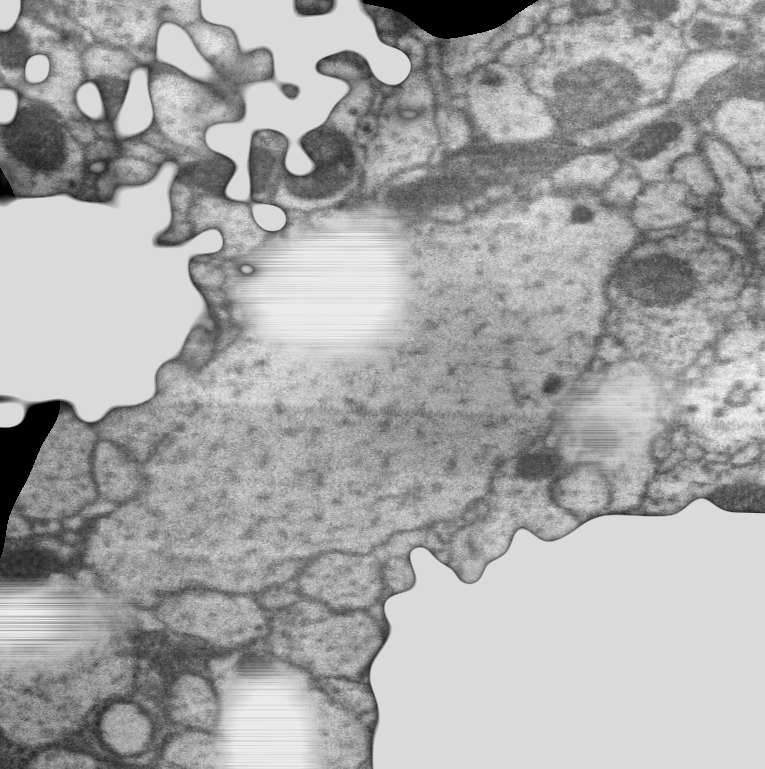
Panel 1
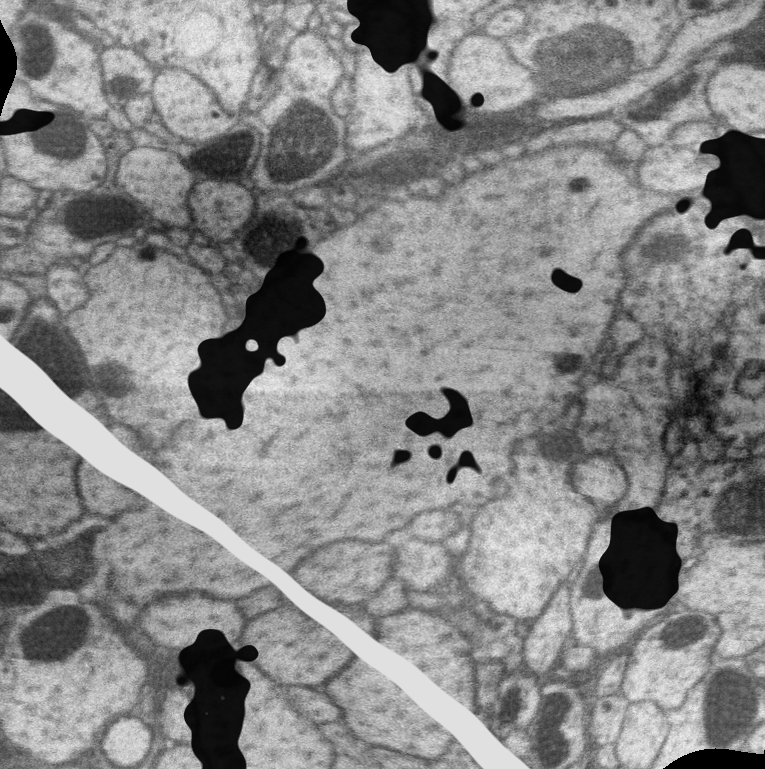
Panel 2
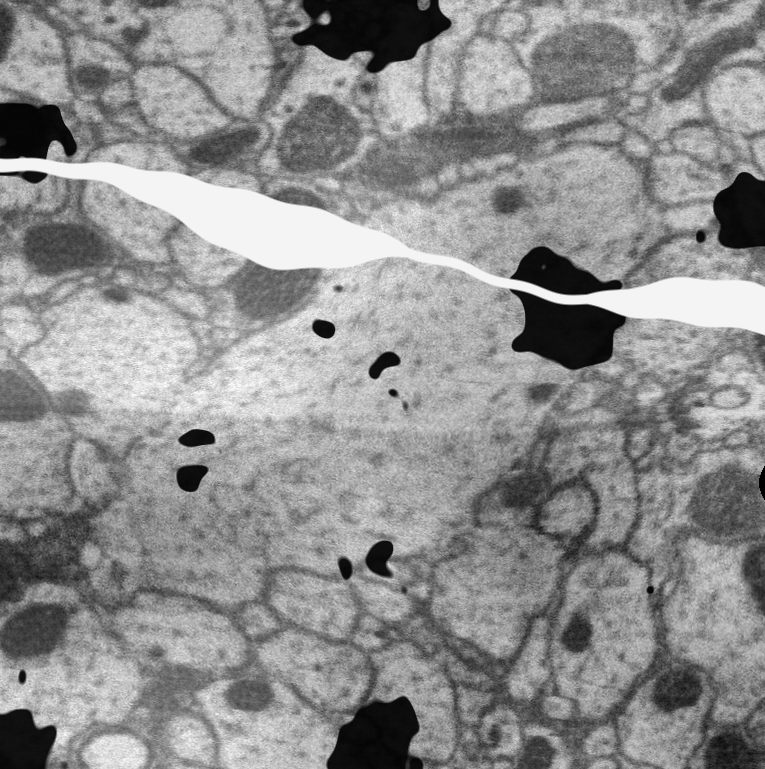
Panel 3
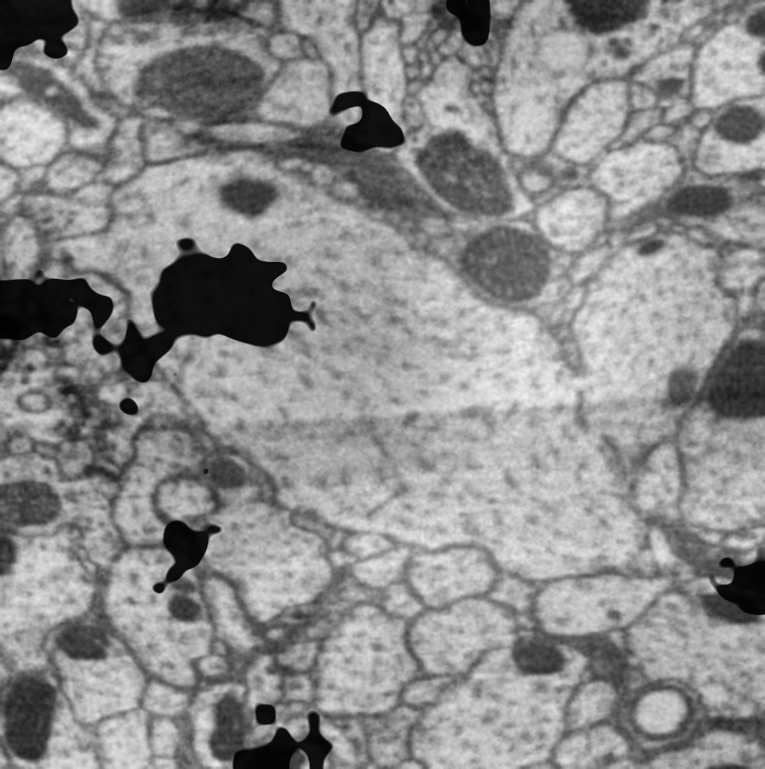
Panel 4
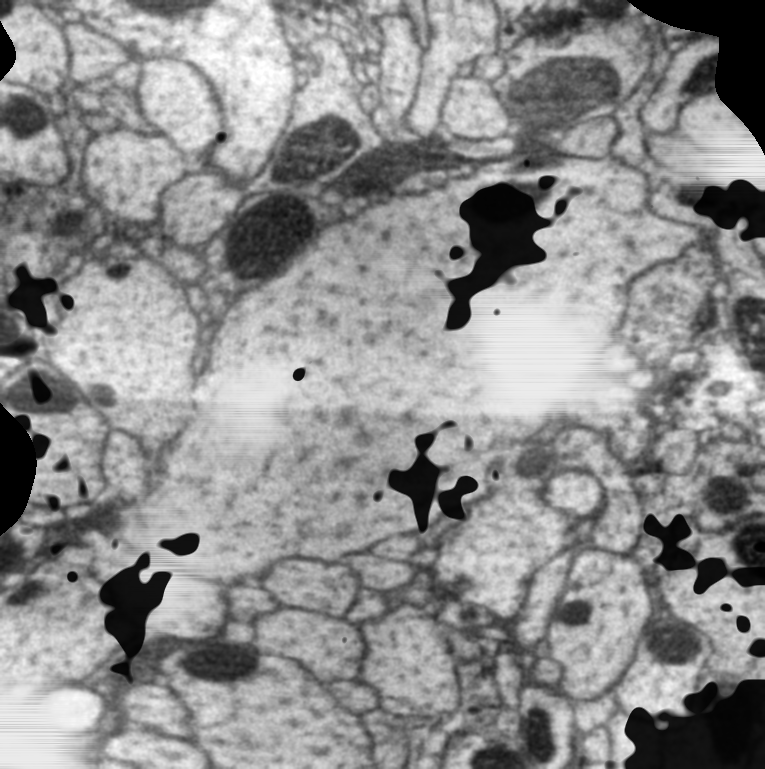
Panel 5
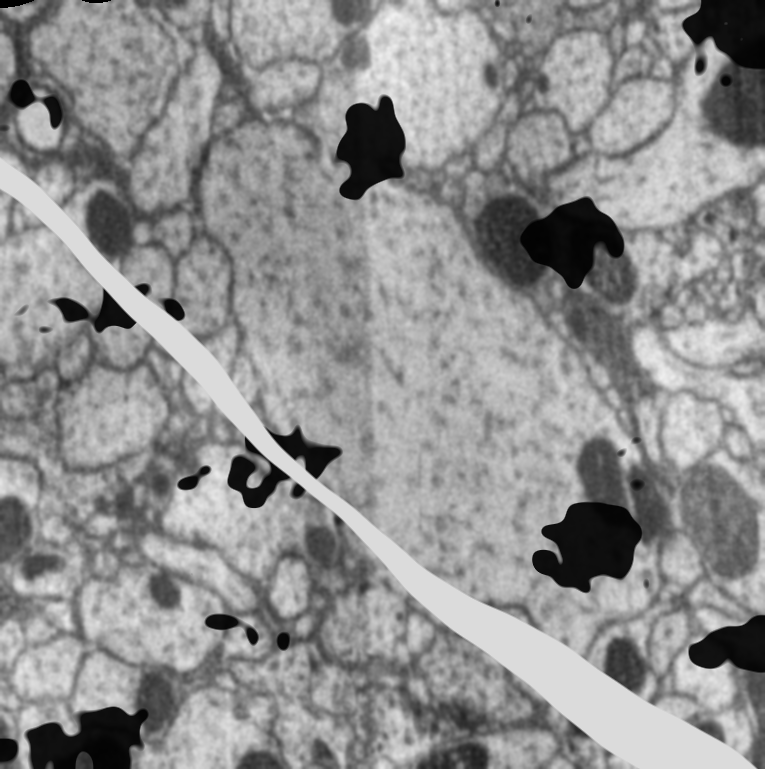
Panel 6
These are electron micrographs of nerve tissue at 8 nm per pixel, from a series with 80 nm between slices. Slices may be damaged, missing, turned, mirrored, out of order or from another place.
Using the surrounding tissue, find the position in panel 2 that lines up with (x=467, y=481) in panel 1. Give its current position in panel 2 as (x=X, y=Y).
(x=490, y=458)

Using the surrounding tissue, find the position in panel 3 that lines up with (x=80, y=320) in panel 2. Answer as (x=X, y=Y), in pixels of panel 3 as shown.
(x=42, y=356)

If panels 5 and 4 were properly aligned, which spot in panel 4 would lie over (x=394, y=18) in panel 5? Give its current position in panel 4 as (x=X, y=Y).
(x=394, y=17)

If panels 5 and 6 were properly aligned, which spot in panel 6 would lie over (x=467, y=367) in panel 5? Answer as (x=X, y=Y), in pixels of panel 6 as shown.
(x=419, y=460)

